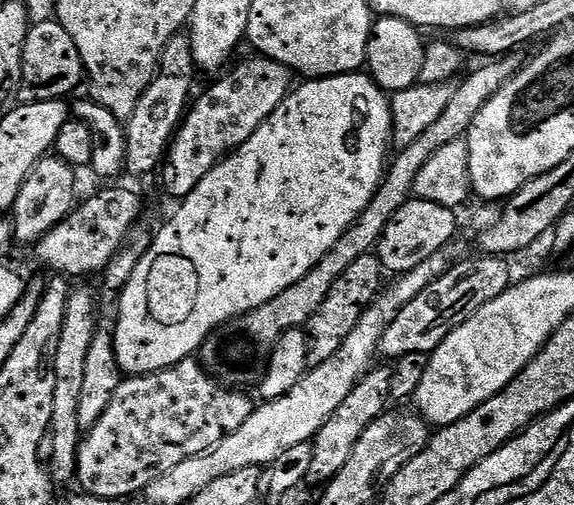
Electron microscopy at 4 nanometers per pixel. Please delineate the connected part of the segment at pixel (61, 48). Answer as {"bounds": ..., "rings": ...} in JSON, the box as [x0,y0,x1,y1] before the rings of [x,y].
{"bounds":[22,18,86,100],"rings":[[[55,18],[33,23],[22,46],[22,92],[28,100],[63,100],[85,83],[86,73],[82,54],[74,46],[74,38],[66,34],[60,21]]]}

